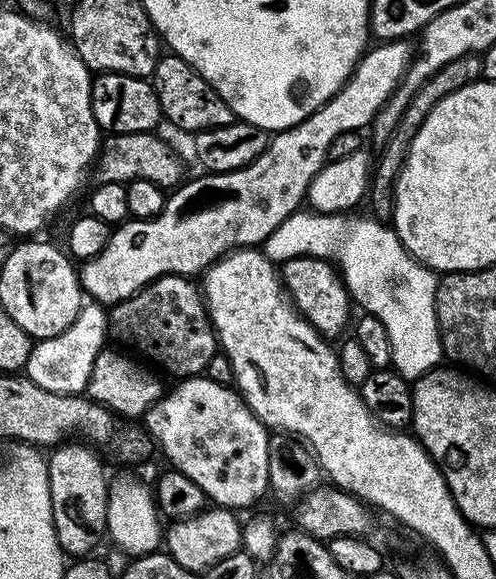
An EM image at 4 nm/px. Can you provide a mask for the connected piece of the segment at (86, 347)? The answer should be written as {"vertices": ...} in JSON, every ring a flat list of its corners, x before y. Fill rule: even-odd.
{"vertices":[[87,302,76,321,72,321,72,325,64,329,64,333,37,340,31,346,24,368,25,378,40,385,40,389,48,389,48,393,83,394,92,377,92,365,96,365,96,357,107,346,106,339,108,340,107,308,101,303]]}

